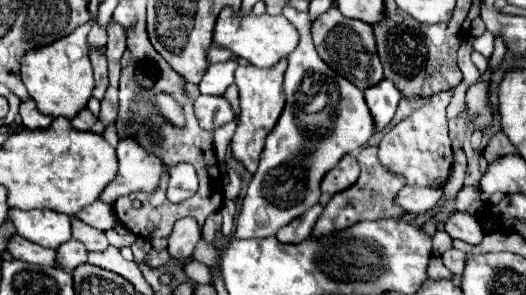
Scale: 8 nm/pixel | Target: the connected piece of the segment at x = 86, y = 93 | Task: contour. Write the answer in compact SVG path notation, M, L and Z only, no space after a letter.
M94 18L75 29L63 40L47 48L33 48L21 60L21 80L37 102L39 112L51 116L73 118L81 108L87 106L93 90L93 68L87 56L87 35L94 24Z

